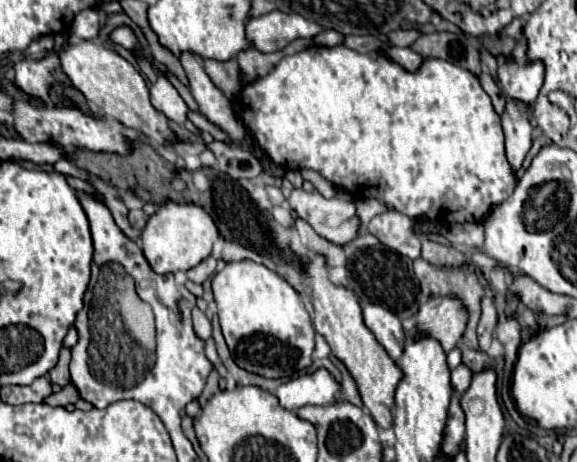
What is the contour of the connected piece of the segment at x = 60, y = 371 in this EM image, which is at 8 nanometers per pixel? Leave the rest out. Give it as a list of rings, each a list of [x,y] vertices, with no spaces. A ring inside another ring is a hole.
[[[63,348],[61,354],[59,354],[59,362],[57,362],[57,366],[49,372],[49,380],[51,380],[53,384],[61,386],[61,388],[65,388],[67,384],[71,384],[71,378],[69,378],[69,358],[71,358],[69,350]]]

